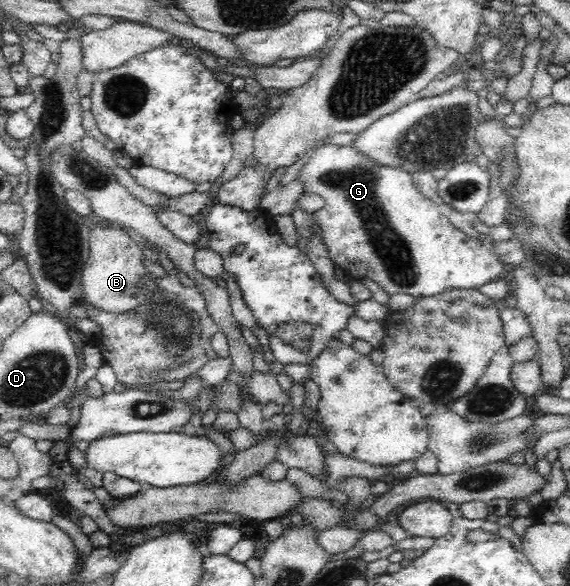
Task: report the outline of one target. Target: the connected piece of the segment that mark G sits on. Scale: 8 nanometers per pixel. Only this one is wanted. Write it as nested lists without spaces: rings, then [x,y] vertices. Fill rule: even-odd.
[[[321,143],[308,155],[295,180],[301,182],[304,191],[321,195],[325,200],[325,206],[312,213],[312,218],[319,226],[321,241],[327,246],[330,258],[353,280],[373,279],[390,295],[408,293],[424,298],[448,289],[478,288],[506,274],[502,260],[490,247],[449,222],[452,207],[425,197],[408,171],[377,164],[351,146]]]

